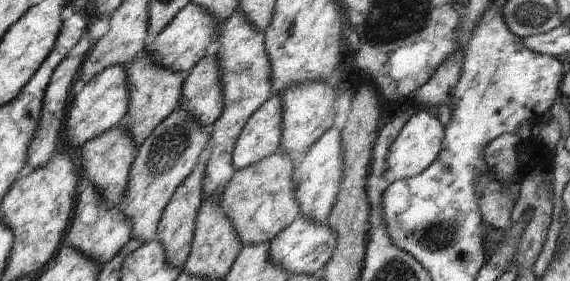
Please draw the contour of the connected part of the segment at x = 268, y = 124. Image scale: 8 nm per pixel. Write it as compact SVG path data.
M276 93L251 115L233 151L233 168L244 169L271 156L281 147L282 94Z

